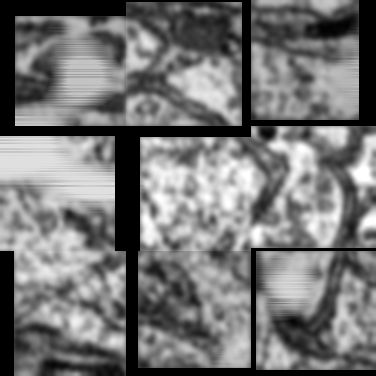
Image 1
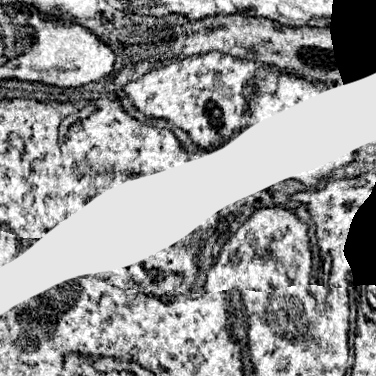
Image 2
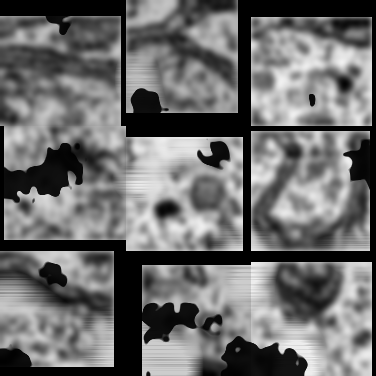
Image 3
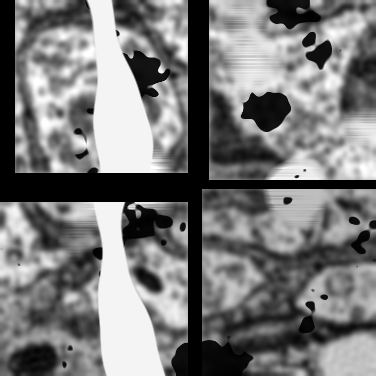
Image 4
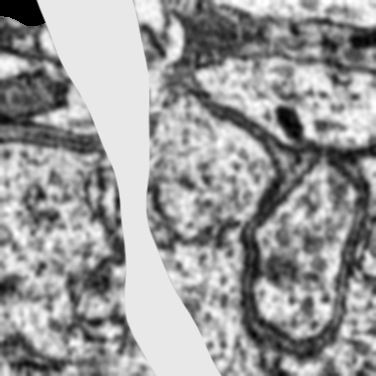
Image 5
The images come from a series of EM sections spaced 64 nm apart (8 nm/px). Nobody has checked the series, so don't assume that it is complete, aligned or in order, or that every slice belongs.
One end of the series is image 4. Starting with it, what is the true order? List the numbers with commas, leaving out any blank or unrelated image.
4, 2, 5, 1, 3

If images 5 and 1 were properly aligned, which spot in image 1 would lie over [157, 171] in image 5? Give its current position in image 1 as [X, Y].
[155, 191]

